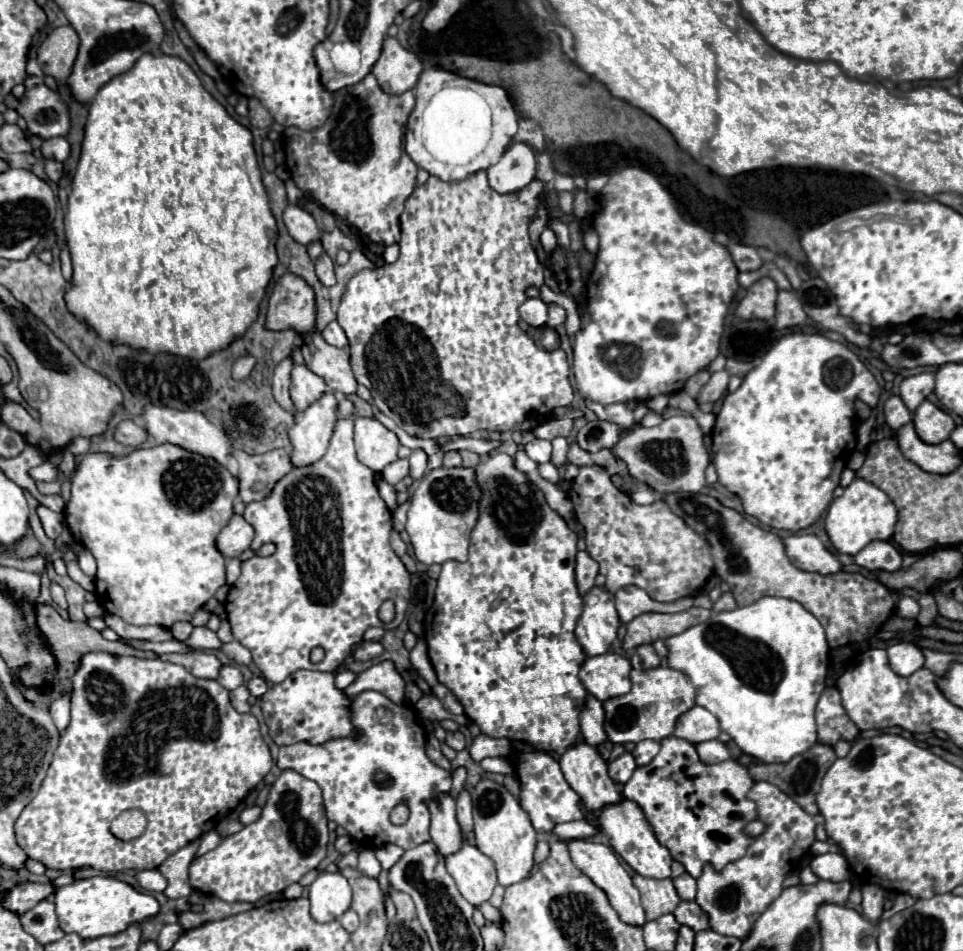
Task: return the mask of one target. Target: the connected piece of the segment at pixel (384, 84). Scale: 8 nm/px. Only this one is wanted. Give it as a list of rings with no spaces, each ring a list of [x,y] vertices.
[[[386,38],[382,56],[372,68],[380,88],[388,94],[404,94],[412,90],[422,72],[422,62],[418,56],[400,46],[396,38]]]

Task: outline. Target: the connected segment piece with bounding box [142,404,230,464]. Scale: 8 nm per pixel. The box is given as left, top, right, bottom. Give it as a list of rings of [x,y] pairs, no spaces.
[[[146,404],[144,412],[142,412],[142,420],[144,420],[144,428],[148,432],[148,436],[156,442],[156,444],[176,444],[182,446],[184,450],[190,452],[198,452],[202,456],[214,458],[220,464],[228,462],[228,454],[230,454],[230,440],[228,436],[216,428],[204,414],[194,412],[194,410],[176,410],[176,408],[168,408],[168,406],[154,406],[154,404]]]

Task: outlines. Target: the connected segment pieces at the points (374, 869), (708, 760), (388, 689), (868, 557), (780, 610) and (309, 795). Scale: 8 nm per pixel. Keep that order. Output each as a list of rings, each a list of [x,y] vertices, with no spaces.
[[[362,850],[360,852],[360,858],[358,858],[358,872],[362,872],[364,876],[368,876],[368,878],[378,878],[380,876],[380,870],[382,870],[382,866],[380,866],[380,862],[376,860],[376,856],[374,856],[374,852],[372,850]]]
[[[708,740],[704,744],[696,744],[696,752],[704,764],[716,764],[730,758],[728,746],[722,744],[720,740]]]
[[[390,660],[378,662],[370,668],[366,668],[364,672],[356,674],[354,682],[350,686],[346,686],[342,692],[344,692],[344,696],[352,698],[364,690],[382,692],[396,704],[404,702],[404,678],[396,670],[394,662],[390,662]]]
[[[874,540],[854,556],[856,564],[866,570],[896,572],[902,566],[902,554],[892,542]]]
[[[764,596],[760,600],[756,600],[754,604],[730,610],[730,612],[716,612],[712,614],[706,622],[690,626],[688,630],[684,630],[682,634],[670,636],[664,640],[666,648],[668,648],[668,666],[674,670],[680,670],[682,674],[686,674],[692,682],[692,686],[696,688],[696,704],[710,710],[718,722],[720,728],[730,734],[730,738],[740,746],[742,752],[762,760],[762,762],[788,762],[794,756],[798,756],[800,752],[806,752],[812,744],[816,744],[816,720],[814,720],[814,710],[816,710],[816,702],[822,694],[822,690],[826,688],[826,672],[828,672],[828,664],[822,660],[822,656],[828,656],[828,642],[824,636],[824,628],[822,624],[796,600],[790,598],[776,598],[776,596]]]
[[[282,770],[274,780],[262,814],[250,826],[226,836],[214,850],[196,858],[190,866],[190,886],[224,902],[260,902],[270,894],[284,892],[326,856],[328,822],[322,790],[316,782],[294,770]]]

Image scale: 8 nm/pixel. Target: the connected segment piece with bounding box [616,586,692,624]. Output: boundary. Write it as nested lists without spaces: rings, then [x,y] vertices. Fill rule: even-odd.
[[[628,586],[616,592],[616,610],[624,624],[644,612],[684,612],[688,608],[692,608],[692,598],[680,598],[676,602],[664,604],[652,600],[642,588],[636,586]]]

